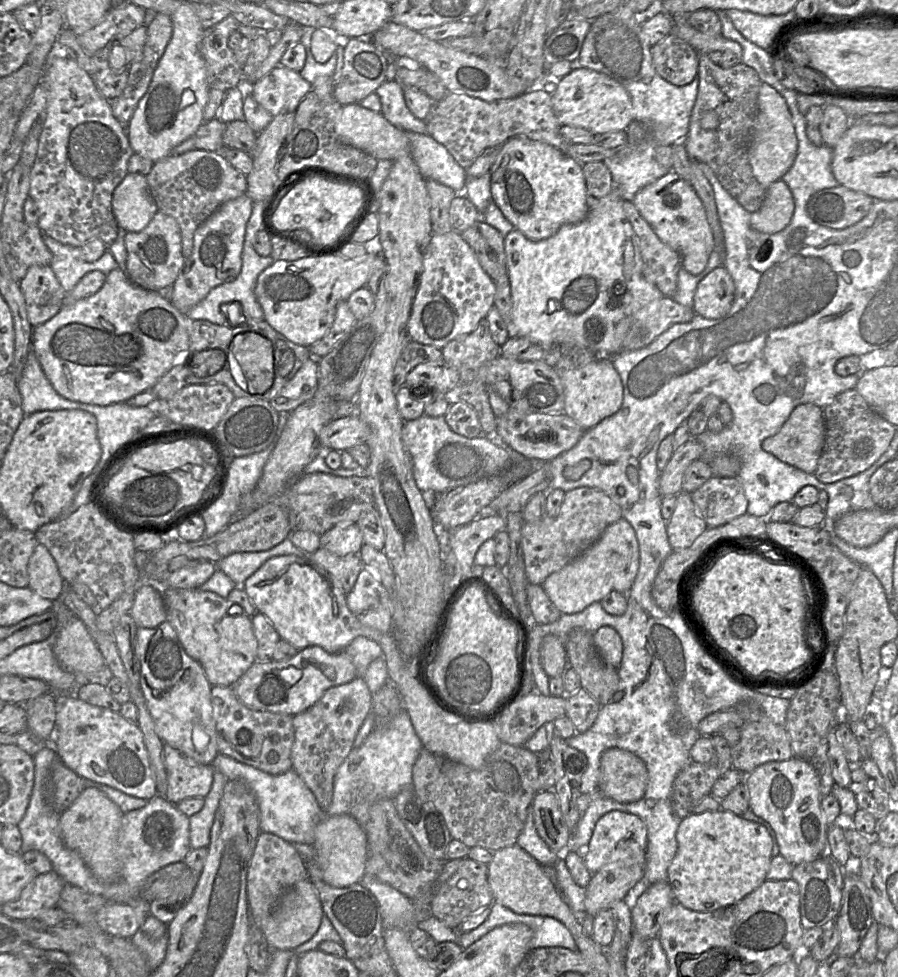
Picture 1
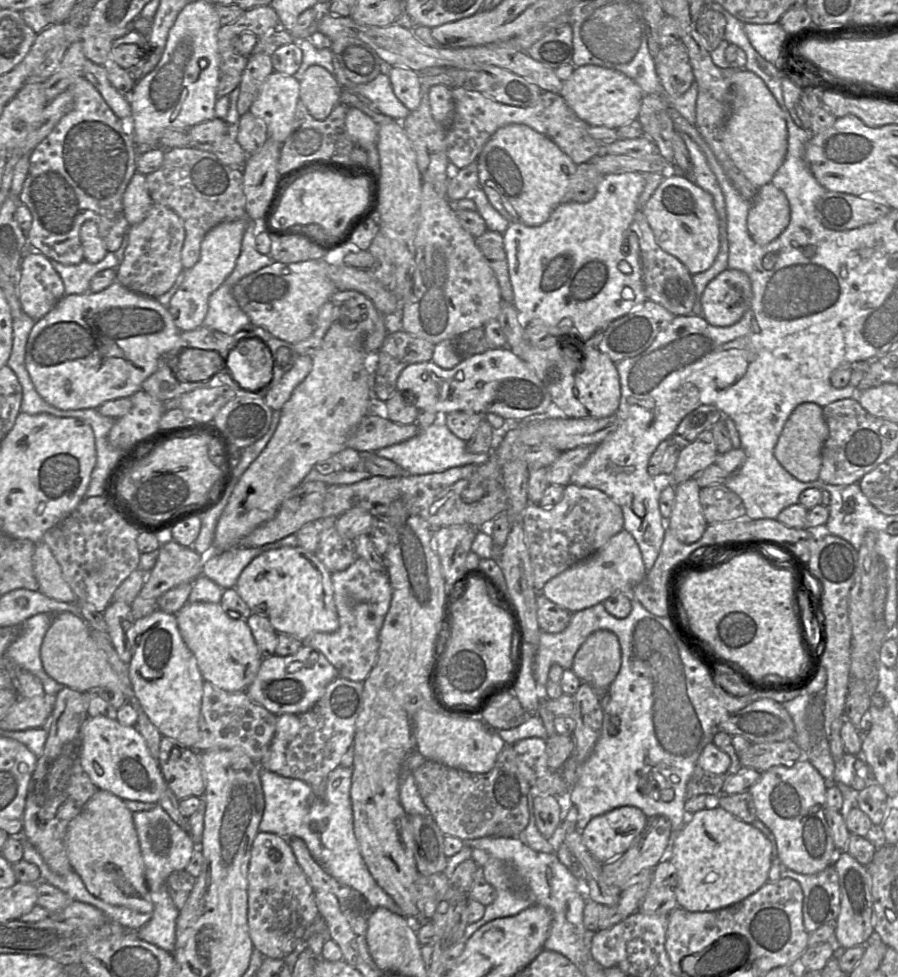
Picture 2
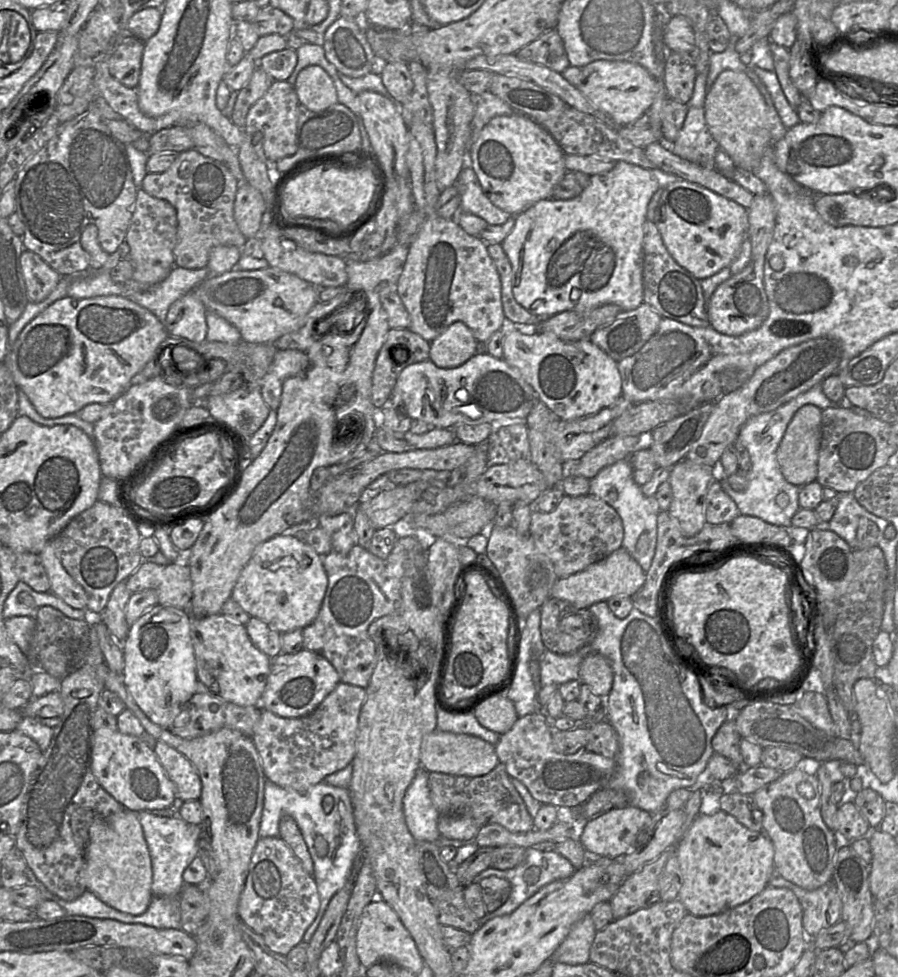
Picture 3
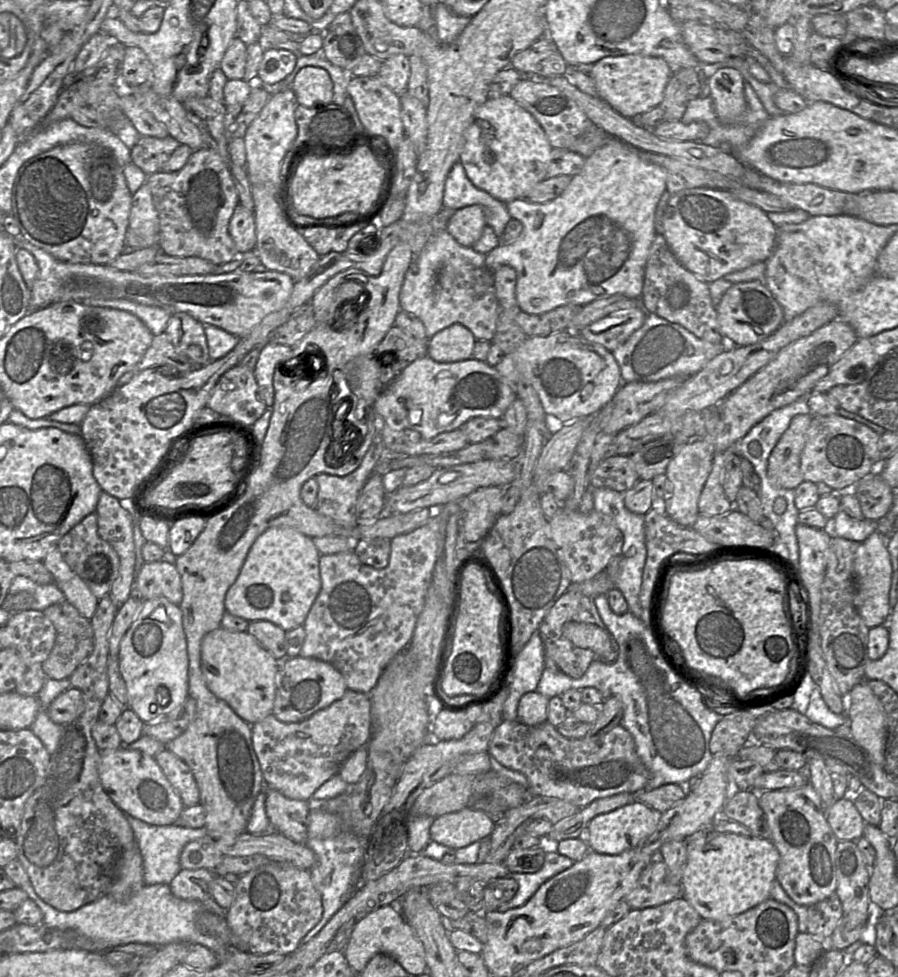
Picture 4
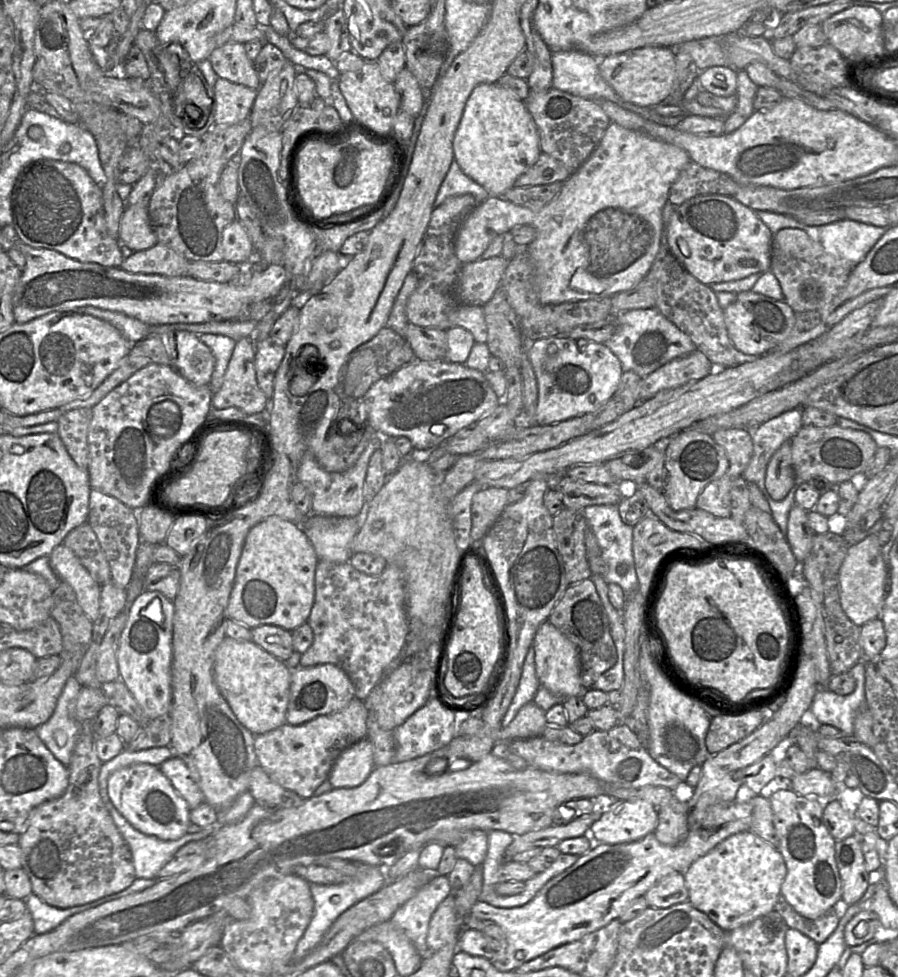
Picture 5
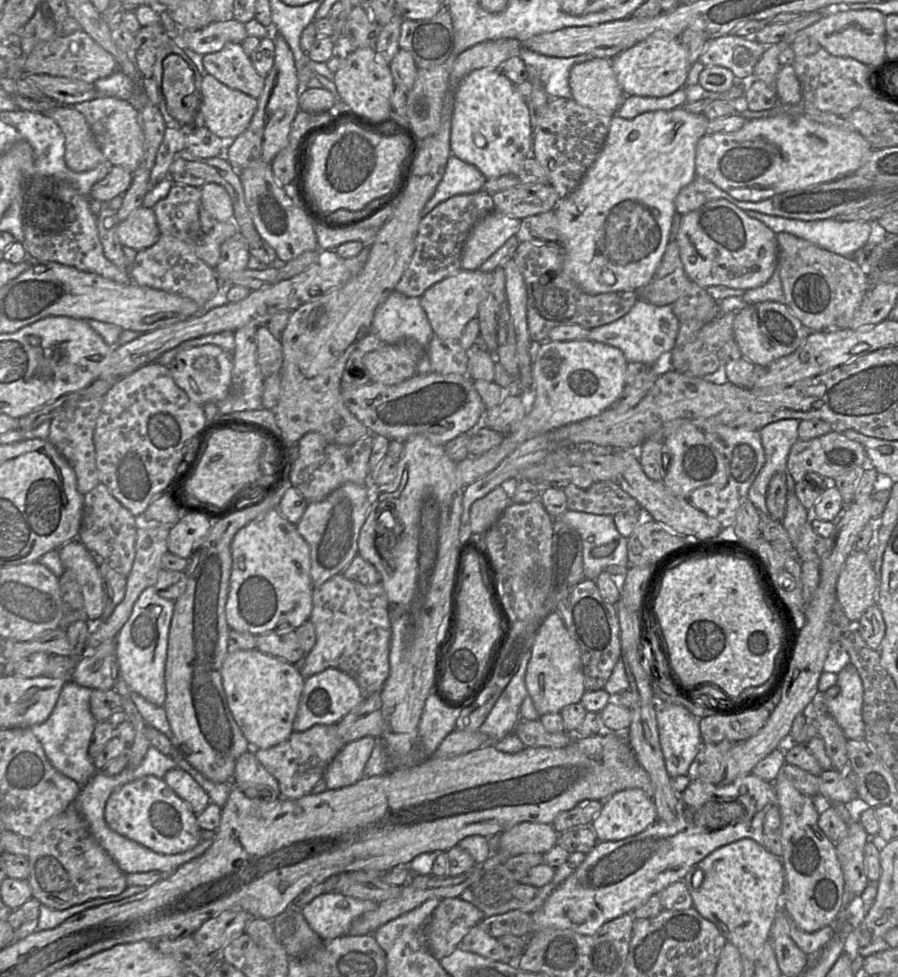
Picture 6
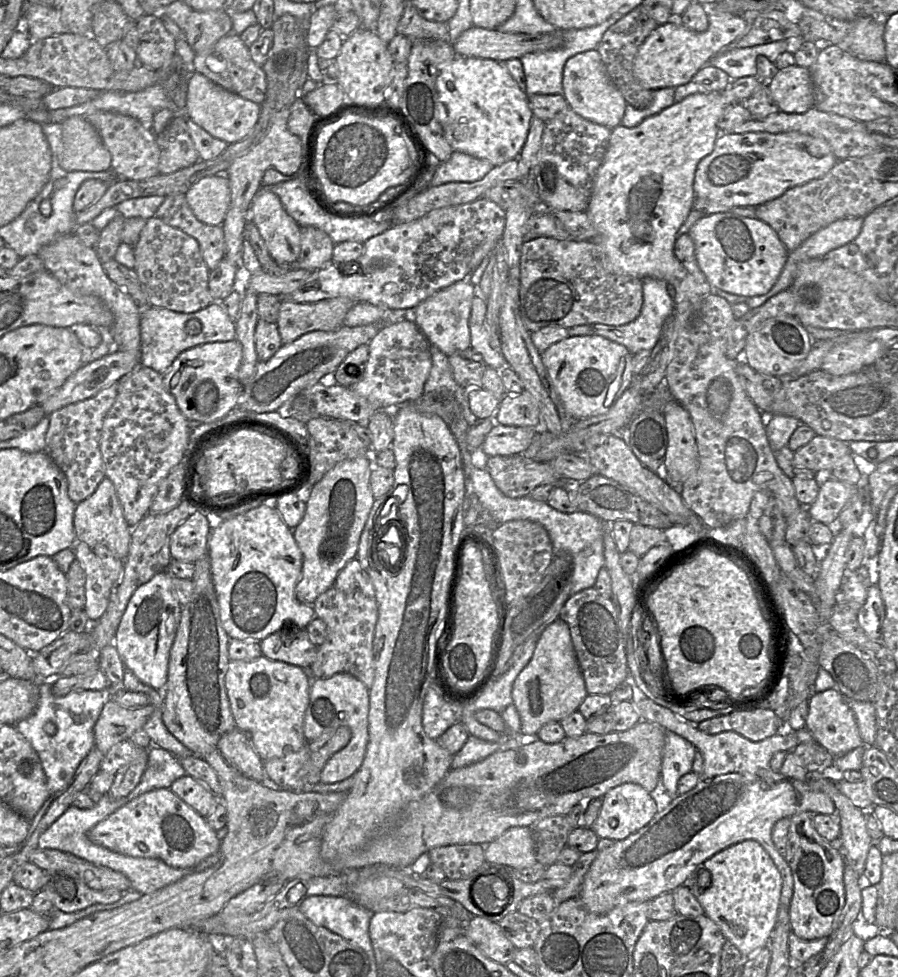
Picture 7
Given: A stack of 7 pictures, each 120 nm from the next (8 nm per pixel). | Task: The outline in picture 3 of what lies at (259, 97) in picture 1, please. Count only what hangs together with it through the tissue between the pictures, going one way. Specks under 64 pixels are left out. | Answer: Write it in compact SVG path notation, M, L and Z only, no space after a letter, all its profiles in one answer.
M274 80L267 92L250 108L244 132L249 136L253 136L256 132L262 134L263 156L267 161L276 163L296 152L298 105L299 101L294 86L287 80Z

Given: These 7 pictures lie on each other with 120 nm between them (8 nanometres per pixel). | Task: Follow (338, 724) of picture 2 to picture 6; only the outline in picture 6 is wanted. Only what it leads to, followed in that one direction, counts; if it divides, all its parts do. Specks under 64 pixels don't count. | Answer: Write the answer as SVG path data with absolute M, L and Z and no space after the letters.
M317 724L303 732L293 731L287 740L276 746L253 750L259 762L277 779L281 796L298 799L311 793L314 786L324 778L332 759L346 744L336 724Z

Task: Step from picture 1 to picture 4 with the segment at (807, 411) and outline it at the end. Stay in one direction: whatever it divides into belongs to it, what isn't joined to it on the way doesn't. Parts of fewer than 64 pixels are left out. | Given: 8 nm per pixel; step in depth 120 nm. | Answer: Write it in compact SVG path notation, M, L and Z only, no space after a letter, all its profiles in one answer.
M811 414L796 415L773 448L768 458L767 476L774 487L795 489L804 481L800 457L812 417Z

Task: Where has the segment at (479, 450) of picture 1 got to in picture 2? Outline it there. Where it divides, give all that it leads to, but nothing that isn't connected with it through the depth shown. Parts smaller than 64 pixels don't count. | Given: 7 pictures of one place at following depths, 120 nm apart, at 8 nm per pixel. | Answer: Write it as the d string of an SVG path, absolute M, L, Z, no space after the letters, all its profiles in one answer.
M437 420L429 427L420 429L420 433L413 438L379 449L375 454L392 460L401 467L403 473L409 475L439 473L468 464L481 464L488 457L468 452L467 442L455 436L444 422Z

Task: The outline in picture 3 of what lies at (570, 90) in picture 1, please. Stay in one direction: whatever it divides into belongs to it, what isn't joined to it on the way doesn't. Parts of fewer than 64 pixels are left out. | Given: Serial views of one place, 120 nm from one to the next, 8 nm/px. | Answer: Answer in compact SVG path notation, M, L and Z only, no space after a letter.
M597 60L581 68L581 80L575 87L593 107L609 115L617 126L629 126L652 105L656 84L656 78L639 64Z

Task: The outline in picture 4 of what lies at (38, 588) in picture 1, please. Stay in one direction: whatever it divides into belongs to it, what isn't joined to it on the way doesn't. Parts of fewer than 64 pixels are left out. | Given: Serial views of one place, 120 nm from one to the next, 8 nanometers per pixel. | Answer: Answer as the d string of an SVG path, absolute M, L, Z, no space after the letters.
M53 548L46 554L43 564L53 576L54 583L61 590L65 599L82 616L91 620L99 600L86 583L67 565L58 548Z

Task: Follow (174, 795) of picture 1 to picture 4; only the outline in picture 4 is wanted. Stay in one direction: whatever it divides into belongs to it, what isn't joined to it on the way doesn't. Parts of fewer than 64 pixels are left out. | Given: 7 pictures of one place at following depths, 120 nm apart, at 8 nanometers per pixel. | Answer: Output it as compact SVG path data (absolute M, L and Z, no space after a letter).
M167 749L160 751L154 758L184 807L200 804L200 792L189 766Z

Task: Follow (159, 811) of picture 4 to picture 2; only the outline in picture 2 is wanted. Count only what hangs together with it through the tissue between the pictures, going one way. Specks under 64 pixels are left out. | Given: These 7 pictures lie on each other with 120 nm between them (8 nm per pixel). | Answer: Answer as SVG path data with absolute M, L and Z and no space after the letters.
M88 717L81 728L81 766L98 789L122 800L158 804L167 784L158 760L150 754L135 726L125 726L116 719Z

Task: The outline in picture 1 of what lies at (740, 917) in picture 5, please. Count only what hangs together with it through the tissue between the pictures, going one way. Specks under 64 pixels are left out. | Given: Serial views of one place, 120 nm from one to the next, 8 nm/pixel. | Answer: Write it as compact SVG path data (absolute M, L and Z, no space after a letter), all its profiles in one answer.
M723 809L691 813L680 820L676 840L677 852L668 867L667 881L674 900L687 909L710 912L730 906L766 880L772 840L758 823Z

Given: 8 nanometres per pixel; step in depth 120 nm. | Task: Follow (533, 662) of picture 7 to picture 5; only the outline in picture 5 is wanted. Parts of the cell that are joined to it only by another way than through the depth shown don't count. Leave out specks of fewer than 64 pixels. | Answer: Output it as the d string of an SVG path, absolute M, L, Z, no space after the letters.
M548 620L538 628L532 646L535 651L535 670L540 685L556 696L582 696L585 688L580 680L579 648Z

